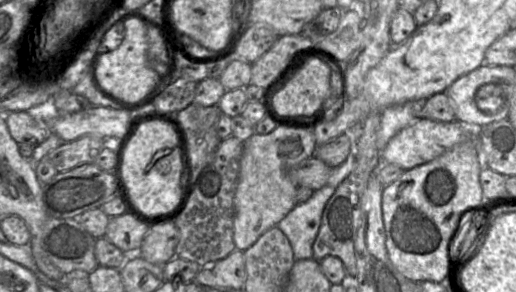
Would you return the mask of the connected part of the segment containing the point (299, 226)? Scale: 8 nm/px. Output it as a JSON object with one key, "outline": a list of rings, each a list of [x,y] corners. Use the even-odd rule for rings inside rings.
{"outline":[[[352,136],[352,148],[347,159],[332,174],[327,185],[315,190],[304,203],[295,207],[276,226],[288,238],[295,260],[313,259],[313,243],[317,237],[324,208],[336,188],[354,170],[356,162],[356,138]]]}

